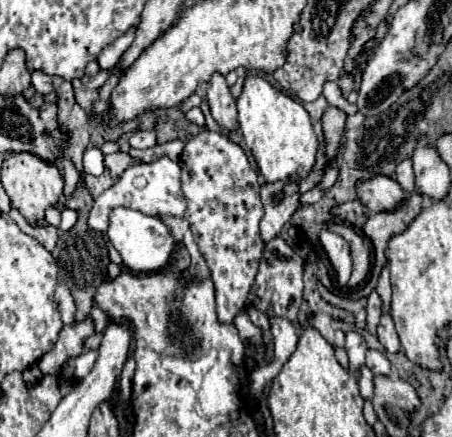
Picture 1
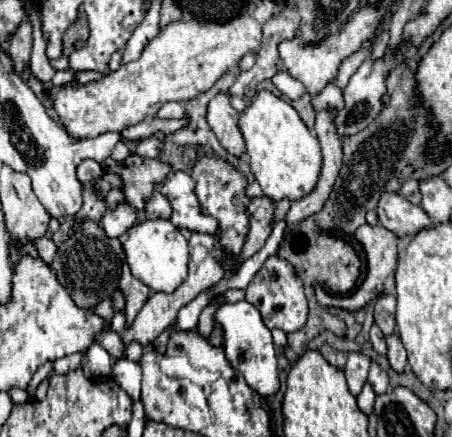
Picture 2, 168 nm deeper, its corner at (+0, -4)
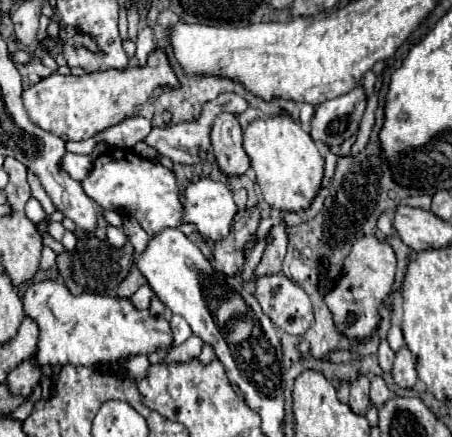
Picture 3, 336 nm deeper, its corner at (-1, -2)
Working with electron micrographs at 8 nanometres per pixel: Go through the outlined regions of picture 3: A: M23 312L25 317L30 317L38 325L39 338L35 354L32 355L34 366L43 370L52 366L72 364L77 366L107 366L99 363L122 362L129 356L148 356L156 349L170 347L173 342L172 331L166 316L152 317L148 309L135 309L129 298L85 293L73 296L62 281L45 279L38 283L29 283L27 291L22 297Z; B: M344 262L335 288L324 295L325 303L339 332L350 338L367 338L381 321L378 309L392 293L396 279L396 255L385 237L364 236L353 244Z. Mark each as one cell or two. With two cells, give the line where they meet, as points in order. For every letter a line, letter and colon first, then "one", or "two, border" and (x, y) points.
A: one
B: one

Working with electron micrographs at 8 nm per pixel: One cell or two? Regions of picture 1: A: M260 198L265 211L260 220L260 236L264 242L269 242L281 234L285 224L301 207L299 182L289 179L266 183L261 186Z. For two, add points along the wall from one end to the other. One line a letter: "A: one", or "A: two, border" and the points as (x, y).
A: one

